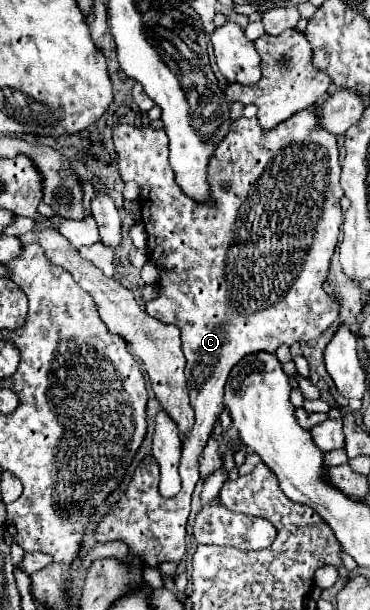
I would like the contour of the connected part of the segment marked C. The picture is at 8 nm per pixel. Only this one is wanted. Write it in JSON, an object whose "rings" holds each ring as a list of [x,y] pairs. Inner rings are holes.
{"rings":[[[309,109],[309,111],[299,111],[297,115],[293,115],[293,119],[287,119],[285,123],[279,123],[277,127],[273,127],[273,131],[265,131],[259,123],[257,123],[257,119],[253,117],[253,119],[245,119],[245,117],[241,117],[241,119],[237,119],[237,121],[233,121],[231,123],[231,127],[229,127],[229,133],[227,133],[227,137],[217,145],[217,149],[215,149],[215,153],[213,153],[213,157],[209,159],[209,171],[207,171],[207,181],[209,181],[209,197],[213,197],[215,199],[215,203],[197,203],[195,199],[191,199],[191,197],[187,197],[183,191],[181,191],[181,187],[175,183],[175,173],[173,173],[173,169],[171,169],[171,165],[169,165],[169,141],[167,141],[167,135],[165,135],[165,129],[151,129],[151,127],[135,127],[135,125],[127,125],[127,123],[123,123],[123,125],[117,125],[115,129],[113,129],[113,145],[115,145],[115,163],[117,163],[117,171],[119,171],[119,175],[121,175],[121,179],[123,181],[133,181],[133,183],[137,183],[139,187],[141,187],[141,195],[139,195],[139,205],[141,205],[141,219],[143,219],[143,225],[145,225],[145,231],[147,231],[147,259],[151,261],[151,263],[155,263],[157,267],[161,267],[161,275],[159,275],[159,281],[157,281],[157,287],[159,287],[159,295],[153,299],[153,301],[147,301],[145,303],[145,311],[147,311],[147,315],[151,315],[151,317],[155,317],[157,321],[161,321],[161,323],[167,323],[167,325],[177,325],[179,329],[181,329],[181,341],[183,341],[183,353],[185,353],[185,357],[187,357],[187,367],[185,367],[185,375],[187,375],[187,387],[189,387],[189,397],[191,397],[191,407],[195,409],[195,425],[193,425],[193,429],[191,429],[191,433],[187,435],[187,439],[183,441],[183,455],[181,455],[181,465],[179,465],[179,475],[181,475],[181,481],[183,481],[183,487],[181,487],[181,491],[175,495],[175,497],[171,497],[171,499],[163,499],[161,495],[159,495],[159,491],[157,491],[157,483],[159,483],[159,467],[157,467],[157,463],[155,463],[155,459],[153,457],[145,457],[145,461],[143,461],[143,467],[141,469],[137,469],[135,471],[135,475],[133,475],[133,481],[127,485],[127,491],[125,491],[125,495],[119,499],[119,503],[117,503],[117,507],[109,513],[109,515],[105,515],[105,519],[103,519],[103,523],[99,523],[99,527],[97,527],[97,541],[99,543],[107,543],[107,541],[117,541],[117,539],[121,539],[121,541],[125,541],[127,545],[129,545],[129,557],[127,557],[127,561],[133,557],[133,555],[139,555],[141,559],[143,559],[143,563],[147,563],[147,565],[159,565],[159,563],[163,563],[163,561],[175,561],[175,563],[179,563],[181,561],[181,557],[183,557],[183,553],[186,551],[186,525],[187,525],[187,517],[189,517],[189,505],[191,505],[191,493],[193,493],[193,489],[195,489],[195,483],[199,481],[199,471],[197,471],[197,467],[199,467],[199,455],[203,453],[203,447],[207,445],[207,441],[209,441],[209,435],[211,435],[211,431],[213,431],[213,425],[217,423],[217,419],[219,419],[219,415],[221,415],[221,411],[223,411],[223,387],[225,387],[225,381],[227,381],[227,377],[229,377],[229,371],[245,357],[245,355],[249,355],[249,353],[259,353],[259,351],[267,351],[267,353],[275,353],[277,351],[277,347],[281,347],[281,345],[293,345],[293,343],[305,343],[305,341],[311,341],[311,339],[315,339],[315,337],[319,337],[337,317],[339,317],[339,303],[333,299],[333,297],[329,297],[327,293],[325,293],[325,289],[323,289],[323,285],[325,285],[325,281],[327,281],[327,271],[329,271],[329,261],[331,261],[331,257],[333,257],[333,249],[335,249],[335,245],[337,245],[337,241],[339,241],[339,235],[341,235],[341,221],[343,221],[343,217],[341,217],[341,207],[339,207],[339,199],[343,197],[343,189],[341,189],[341,185],[339,185],[339,173],[341,173],[341,165],[339,165],[339,151],[337,151],[337,141],[335,141],[335,135],[329,135],[325,129],[321,129],[321,127],[317,127],[317,119],[315,119],[315,115],[313,115],[313,111]],[[223,183],[229,183],[229,189],[227,191],[223,191]]]}

